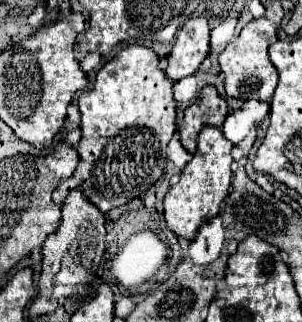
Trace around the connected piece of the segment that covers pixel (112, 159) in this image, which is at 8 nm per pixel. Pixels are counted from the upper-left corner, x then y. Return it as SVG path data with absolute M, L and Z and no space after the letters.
M130 43L114 59L110 59L96 75L96 83L90 91L84 91L78 99L82 113L82 139L78 143L80 163L76 171L62 181L52 193L56 205L62 205L66 195L74 187L82 187L84 195L102 211L108 213L112 207L124 205L134 197L146 193L166 171L166 145L176 131L176 101L174 101L174 81L160 69L160 57L146 45Z

